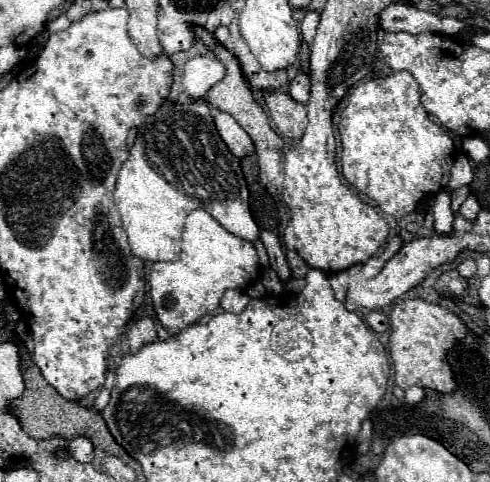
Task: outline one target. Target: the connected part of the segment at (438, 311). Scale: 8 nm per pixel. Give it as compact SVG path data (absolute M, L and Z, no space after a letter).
M422 298L398 302L390 312L390 356L394 362L396 384L402 390L410 386L422 386L436 392L456 390L456 378L446 354L456 342L466 342L472 335L460 316L438 304L426 302Z

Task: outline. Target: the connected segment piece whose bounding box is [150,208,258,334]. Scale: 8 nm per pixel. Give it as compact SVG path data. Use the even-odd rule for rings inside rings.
M198 208L198 210L190 212L188 218L186 218L186 226L184 226L184 232L182 232L182 252L180 252L180 256L172 262L154 262L152 264L150 296L152 296L152 304L154 304L154 310L156 310L156 316L158 316L160 324L164 328L172 330L172 334L176 334L178 330L184 330L186 326L190 326L198 318L202 318L206 314L206 310L214 312L220 306L220 298L226 290L230 290L230 288L242 290L256 276L258 276L258 254L256 254L254 244L244 240L244 238L238 238L238 236L230 234L204 208Z

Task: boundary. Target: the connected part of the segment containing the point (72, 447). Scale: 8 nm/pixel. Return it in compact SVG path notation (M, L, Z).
M77 437L68 442L68 452L74 456L78 462L92 462L94 456L94 446L86 437Z

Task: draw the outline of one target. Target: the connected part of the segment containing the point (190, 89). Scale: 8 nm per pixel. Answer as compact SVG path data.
M194 56L184 64L182 86L194 100L198 100L204 98L206 92L224 78L224 74L226 68L216 60L216 56Z

